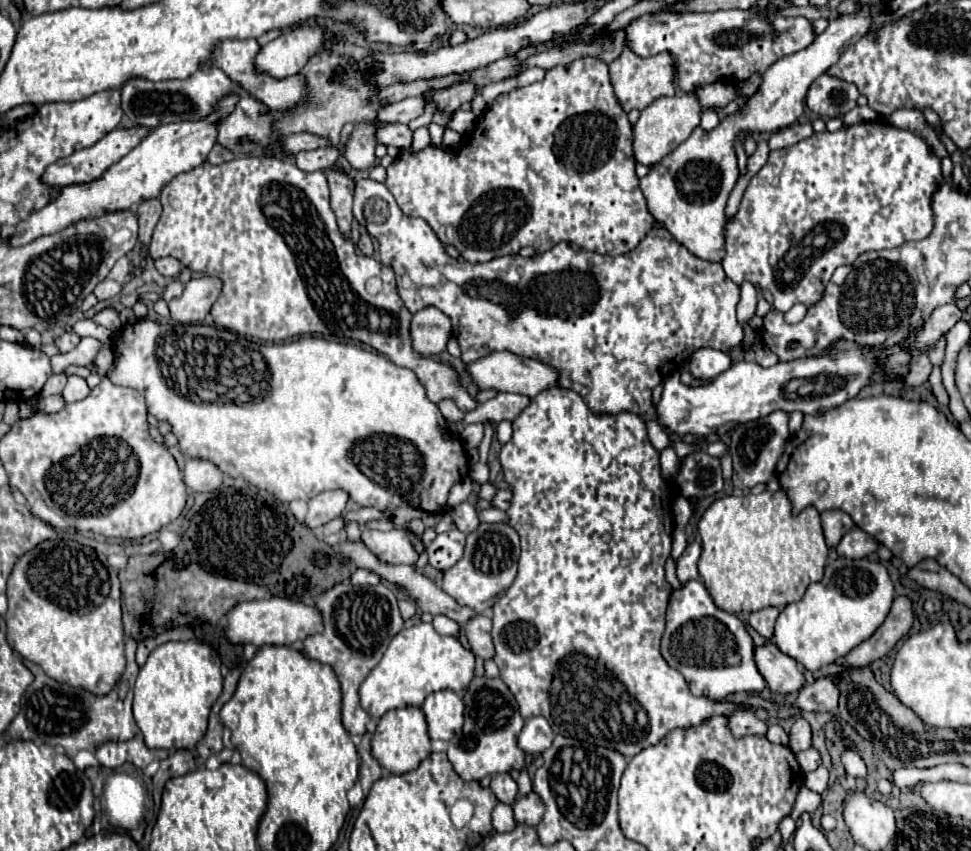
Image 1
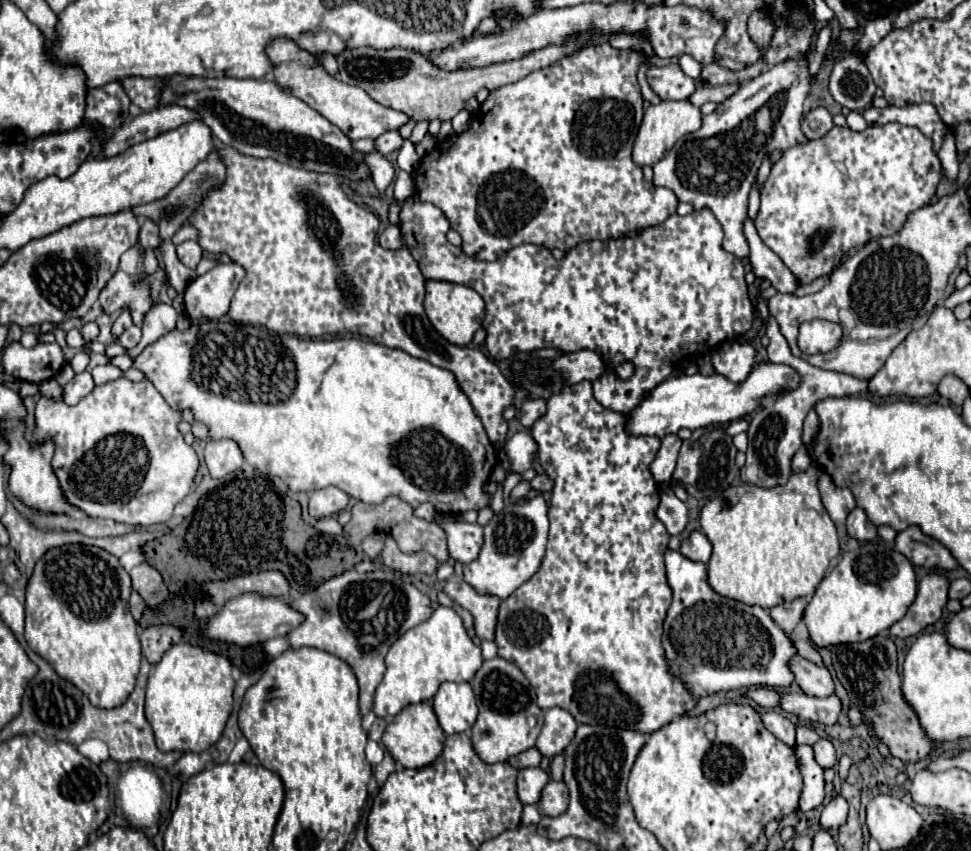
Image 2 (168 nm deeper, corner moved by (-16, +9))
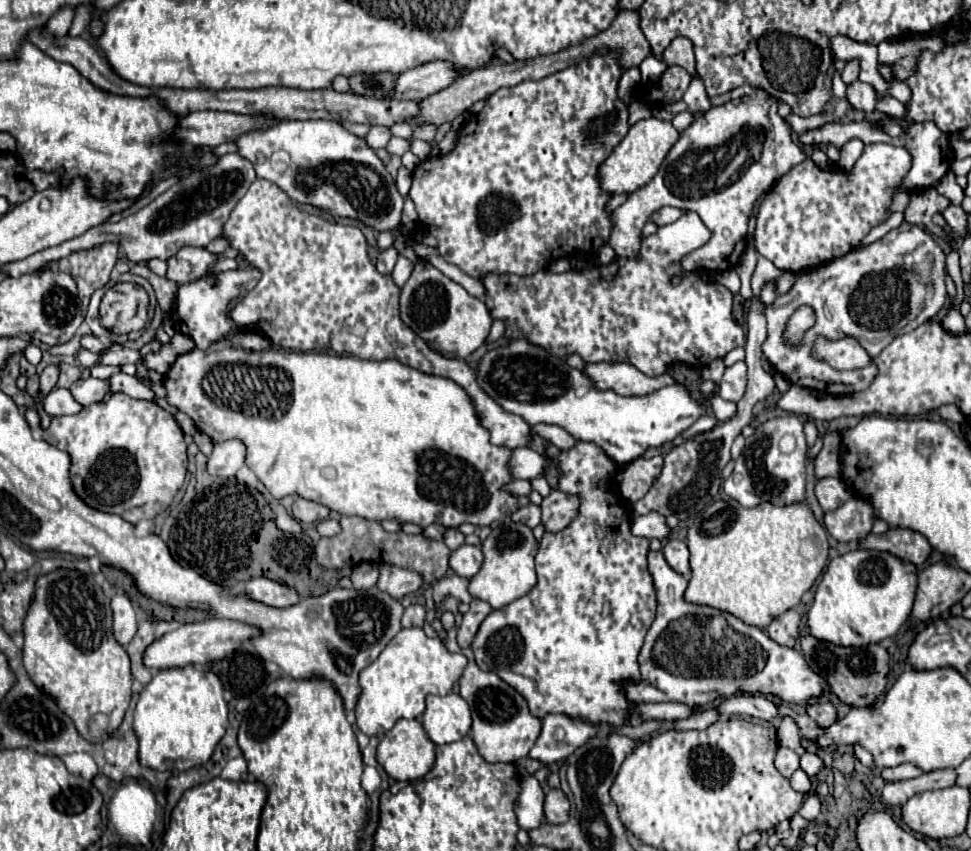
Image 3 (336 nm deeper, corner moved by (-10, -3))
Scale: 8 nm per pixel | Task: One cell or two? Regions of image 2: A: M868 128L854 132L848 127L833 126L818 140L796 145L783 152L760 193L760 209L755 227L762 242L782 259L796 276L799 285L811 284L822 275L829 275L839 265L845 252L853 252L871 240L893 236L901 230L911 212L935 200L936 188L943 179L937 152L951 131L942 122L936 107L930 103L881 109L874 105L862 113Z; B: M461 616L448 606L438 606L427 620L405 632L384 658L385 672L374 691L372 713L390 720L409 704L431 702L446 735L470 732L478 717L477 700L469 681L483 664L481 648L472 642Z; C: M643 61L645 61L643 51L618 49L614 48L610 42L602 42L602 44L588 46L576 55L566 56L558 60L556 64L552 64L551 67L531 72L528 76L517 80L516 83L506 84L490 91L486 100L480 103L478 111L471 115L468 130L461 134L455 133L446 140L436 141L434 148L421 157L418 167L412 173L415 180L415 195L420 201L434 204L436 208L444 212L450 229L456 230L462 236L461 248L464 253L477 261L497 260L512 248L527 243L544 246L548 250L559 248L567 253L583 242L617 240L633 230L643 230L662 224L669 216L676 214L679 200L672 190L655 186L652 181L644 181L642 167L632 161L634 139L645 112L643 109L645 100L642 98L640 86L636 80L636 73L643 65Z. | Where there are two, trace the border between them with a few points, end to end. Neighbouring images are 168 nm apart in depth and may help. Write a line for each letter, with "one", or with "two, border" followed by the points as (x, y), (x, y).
A: two, border (868, 125), (889, 122), (912, 124), (928, 138), (931, 148), (936, 153)
B: two, border (468, 682), (444, 681), (436, 689), (432, 701)
C: one

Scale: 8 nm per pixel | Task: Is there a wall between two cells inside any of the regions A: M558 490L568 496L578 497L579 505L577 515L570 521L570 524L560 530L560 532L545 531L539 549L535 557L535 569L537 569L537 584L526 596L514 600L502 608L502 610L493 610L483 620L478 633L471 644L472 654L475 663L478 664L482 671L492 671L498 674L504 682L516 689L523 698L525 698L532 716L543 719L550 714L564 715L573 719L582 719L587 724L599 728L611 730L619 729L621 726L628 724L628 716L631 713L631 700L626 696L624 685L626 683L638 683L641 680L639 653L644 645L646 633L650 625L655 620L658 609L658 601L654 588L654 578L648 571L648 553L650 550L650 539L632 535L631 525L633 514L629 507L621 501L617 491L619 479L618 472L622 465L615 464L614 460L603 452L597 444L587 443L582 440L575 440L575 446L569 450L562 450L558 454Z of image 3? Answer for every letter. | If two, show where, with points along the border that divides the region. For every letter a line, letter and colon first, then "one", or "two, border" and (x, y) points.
A: one

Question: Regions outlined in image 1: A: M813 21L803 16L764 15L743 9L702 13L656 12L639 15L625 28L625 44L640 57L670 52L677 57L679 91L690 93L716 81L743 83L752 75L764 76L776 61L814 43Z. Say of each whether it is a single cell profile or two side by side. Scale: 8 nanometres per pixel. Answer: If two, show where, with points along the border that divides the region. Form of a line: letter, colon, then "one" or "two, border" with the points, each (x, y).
A: one

